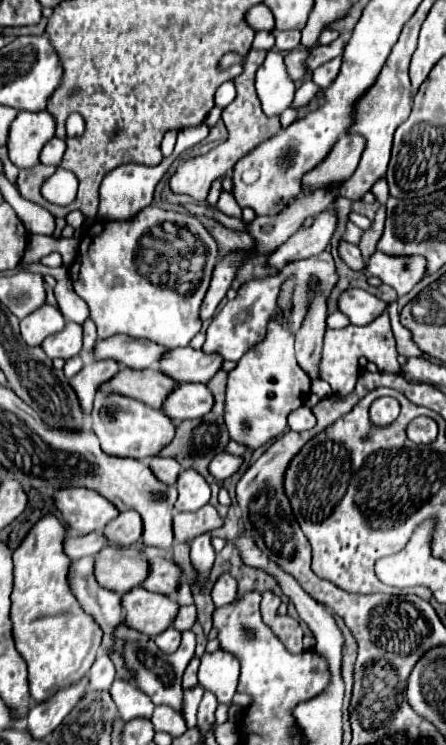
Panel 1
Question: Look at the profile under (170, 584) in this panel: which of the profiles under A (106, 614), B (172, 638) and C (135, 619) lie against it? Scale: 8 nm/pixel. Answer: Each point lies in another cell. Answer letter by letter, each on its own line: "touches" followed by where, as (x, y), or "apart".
A: apart
B: apart
C: touches (157, 592)

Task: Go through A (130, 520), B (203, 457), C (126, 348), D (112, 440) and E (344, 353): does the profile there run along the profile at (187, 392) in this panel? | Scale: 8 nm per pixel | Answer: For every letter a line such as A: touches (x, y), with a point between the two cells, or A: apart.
A: apart
B: touches (207, 412)
C: apart
D: touches (169, 416)
E: apart

